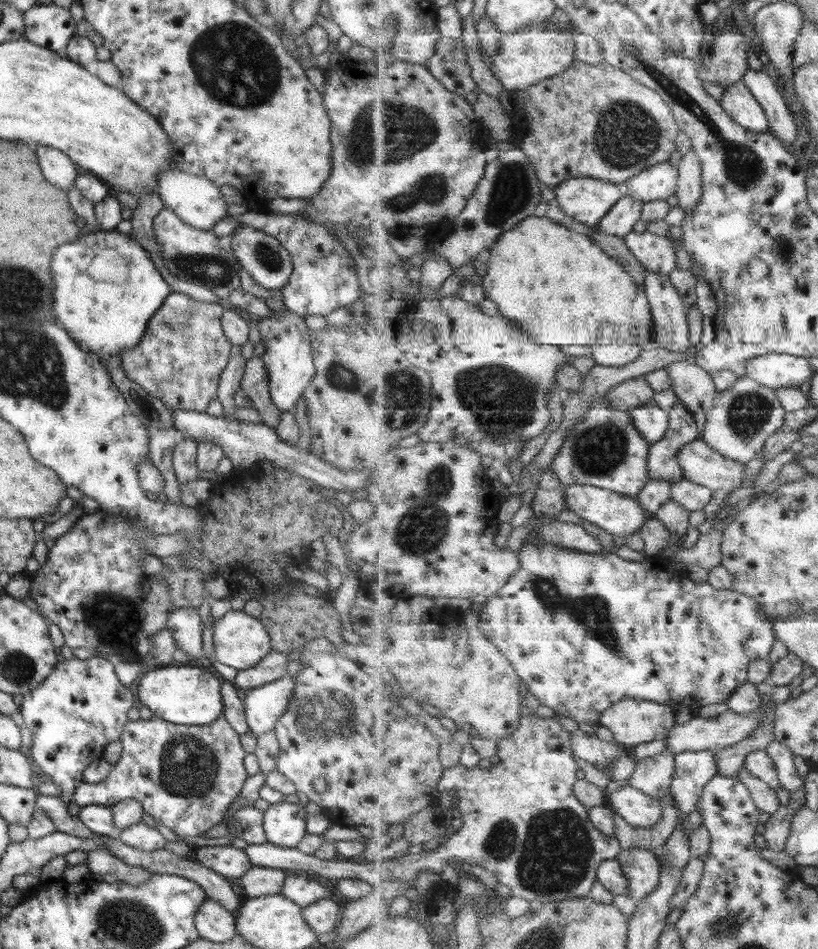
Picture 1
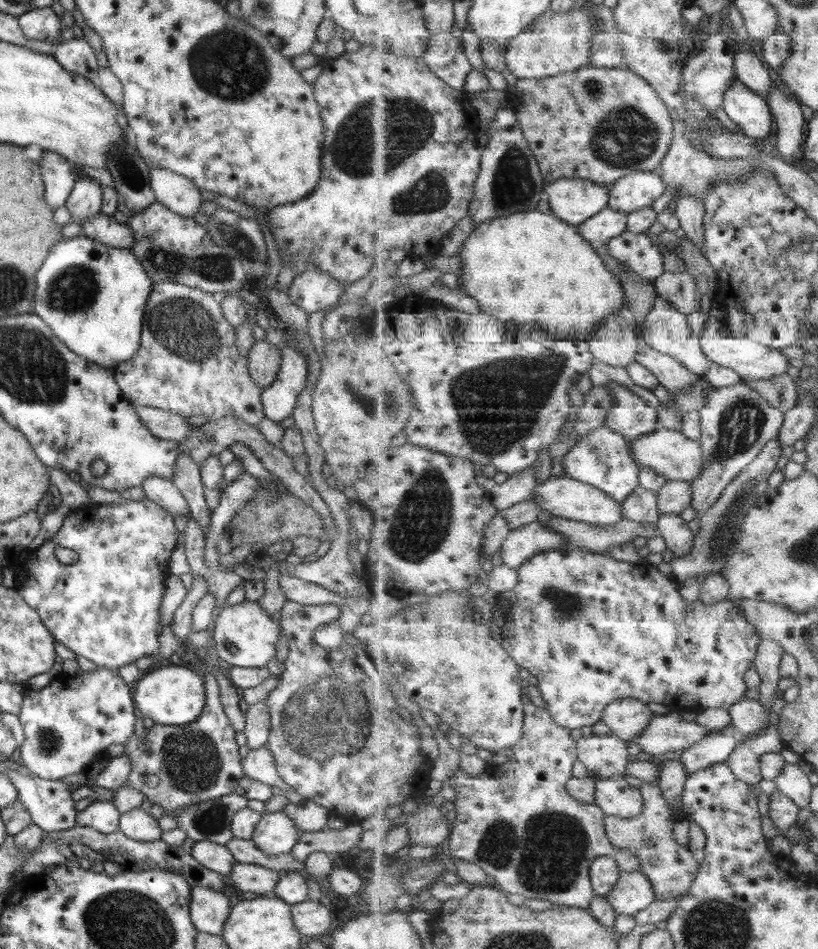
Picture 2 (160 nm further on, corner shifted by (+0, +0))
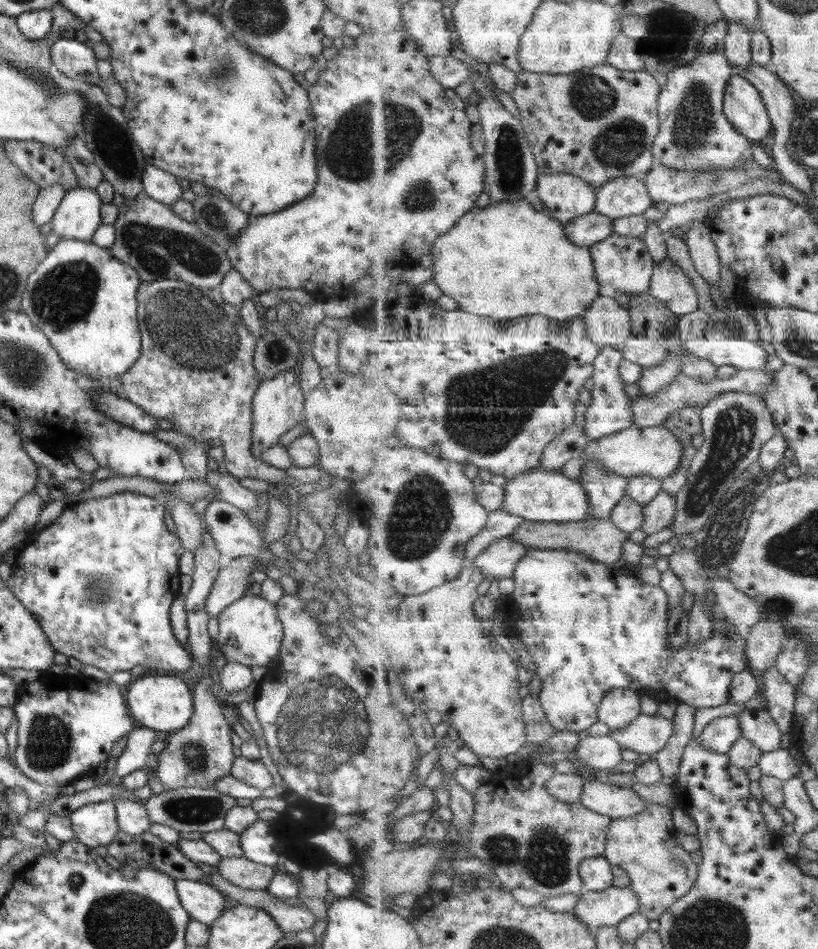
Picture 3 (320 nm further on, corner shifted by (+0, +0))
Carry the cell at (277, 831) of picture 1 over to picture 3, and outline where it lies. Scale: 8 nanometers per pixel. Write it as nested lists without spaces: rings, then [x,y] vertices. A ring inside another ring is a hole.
[[[257,819],[238,834],[242,856],[251,862],[273,866],[281,860],[276,851],[278,840],[274,838],[272,821]]]

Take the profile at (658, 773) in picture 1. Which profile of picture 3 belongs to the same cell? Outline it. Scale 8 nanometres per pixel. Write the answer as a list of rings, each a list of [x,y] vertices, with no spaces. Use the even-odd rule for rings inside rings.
[[[648,802],[647,808],[629,818],[614,819],[608,832],[604,857],[612,865],[620,866],[630,874],[630,887],[640,898],[639,913],[647,915],[649,920],[659,920],[659,917],[680,898],[683,898],[696,885],[700,872],[699,864],[695,864],[689,856],[689,851],[678,841],[678,830],[673,818],[672,808],[661,804]]]

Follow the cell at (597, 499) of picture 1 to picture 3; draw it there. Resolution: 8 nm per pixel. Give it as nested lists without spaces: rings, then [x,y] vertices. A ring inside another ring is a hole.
[[[533,469],[505,482],[503,511],[527,521],[582,522],[591,518],[591,499],[581,481],[567,478],[563,473]]]

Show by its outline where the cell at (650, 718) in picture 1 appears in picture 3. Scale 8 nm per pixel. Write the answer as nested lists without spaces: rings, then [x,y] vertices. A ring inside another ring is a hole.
[[[632,688],[612,690],[600,702],[598,720],[608,724],[613,731],[625,728],[642,713],[641,699]]]

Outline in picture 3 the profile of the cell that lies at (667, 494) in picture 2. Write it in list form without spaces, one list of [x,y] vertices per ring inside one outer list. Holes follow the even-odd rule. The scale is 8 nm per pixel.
[[[661,491],[652,502],[645,505],[643,513],[645,513],[645,524],[640,530],[646,535],[659,532],[675,522],[677,496]]]

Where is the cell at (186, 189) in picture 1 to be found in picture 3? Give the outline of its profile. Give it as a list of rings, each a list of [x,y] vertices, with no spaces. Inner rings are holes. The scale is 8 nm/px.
[[[146,165],[140,178],[142,191],[153,200],[170,206],[181,199],[183,191],[177,183],[175,176]]]

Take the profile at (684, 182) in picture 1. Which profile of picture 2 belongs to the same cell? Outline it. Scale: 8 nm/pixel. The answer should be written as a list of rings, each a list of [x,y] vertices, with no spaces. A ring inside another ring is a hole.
[[[684,194],[676,201],[674,214],[680,220],[685,235],[697,247],[701,249],[703,254],[704,242],[706,239],[706,230],[704,227],[704,218],[706,215],[706,204],[704,199]]]

